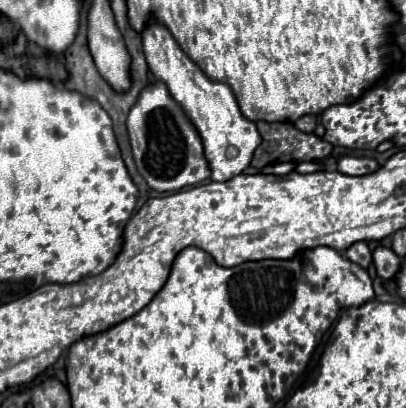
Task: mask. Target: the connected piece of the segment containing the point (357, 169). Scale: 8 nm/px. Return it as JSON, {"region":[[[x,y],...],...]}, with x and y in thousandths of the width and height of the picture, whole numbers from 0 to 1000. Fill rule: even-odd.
{"region":[[[837,385],[833,395],[833,419],[847,429],[906,429],[931,419],[931,395],[906,390],[906,385]]]}

